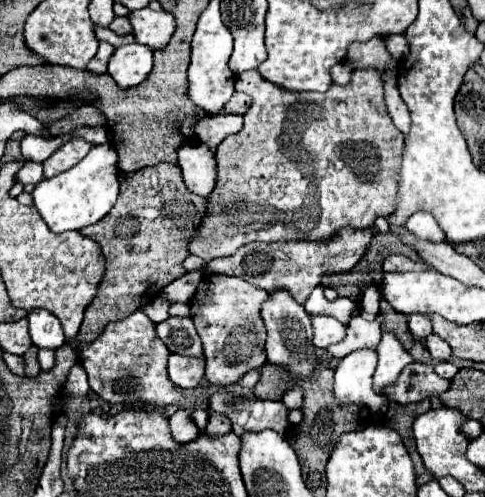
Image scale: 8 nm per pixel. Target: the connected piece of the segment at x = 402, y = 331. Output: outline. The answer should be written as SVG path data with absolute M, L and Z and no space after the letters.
M380 300L380 316L382 316L382 328L392 332L402 342L402 346L410 350L414 344L414 338L408 332L406 316L402 316L402 312L394 312L394 308L390 308L386 300Z

